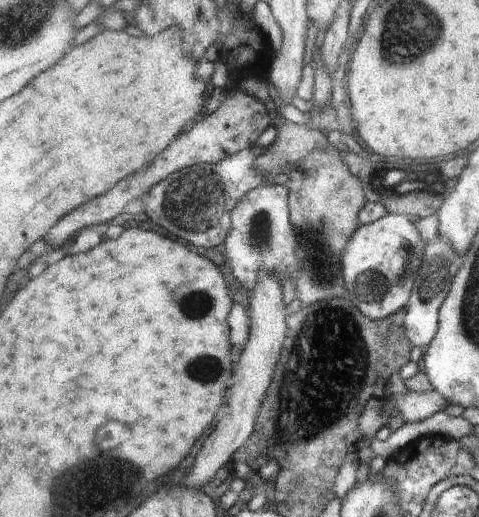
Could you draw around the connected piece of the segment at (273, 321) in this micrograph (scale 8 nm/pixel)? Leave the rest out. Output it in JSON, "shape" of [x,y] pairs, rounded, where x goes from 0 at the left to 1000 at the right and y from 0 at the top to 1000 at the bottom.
{"shape":[[[559,528],[545,530],[534,555],[514,574],[514,592],[522,611],[522,644],[493,706],[486,745],[470,770],[474,803],[457,812],[449,832],[420,859],[403,897],[403,913],[395,917],[399,932],[390,932],[390,940],[403,936],[409,946],[424,944],[441,930],[453,909],[484,890],[486,874],[503,867],[532,832],[545,774],[553,770],[553,758],[566,743],[566,727],[599,646],[597,590],[591,584],[587,545],[574,536]]]}

